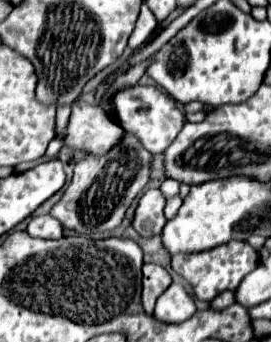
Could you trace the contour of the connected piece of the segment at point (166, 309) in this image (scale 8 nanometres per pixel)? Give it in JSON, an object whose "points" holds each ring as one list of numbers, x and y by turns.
{"points":[[171,283,169,289,157,299,153,317,163,323,183,323,185,319,193,317,195,311,195,303,187,295,185,287,179,283]]}

